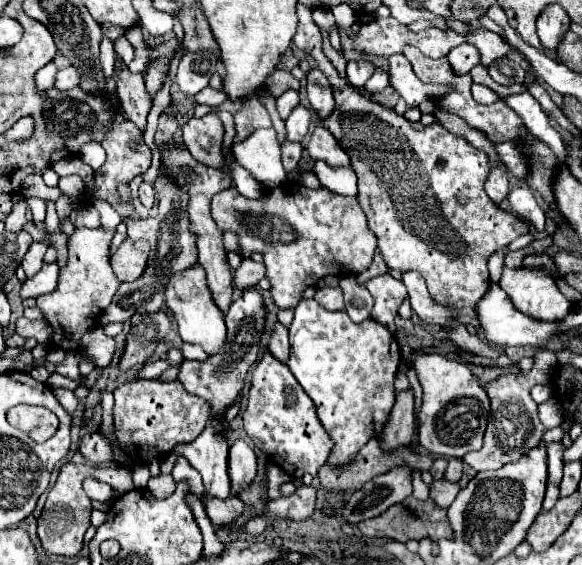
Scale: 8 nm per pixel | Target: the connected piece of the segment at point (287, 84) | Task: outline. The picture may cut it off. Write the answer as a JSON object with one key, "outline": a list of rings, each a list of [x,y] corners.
{"outline":[[[277,68],[275,74],[271,74],[271,76],[267,78],[265,84],[267,84],[269,92],[271,92],[275,98],[279,98],[279,96],[281,96],[285,90],[289,90],[289,88],[299,90],[299,82],[297,82],[297,78],[295,78],[291,72],[281,70],[281,68]]]}

